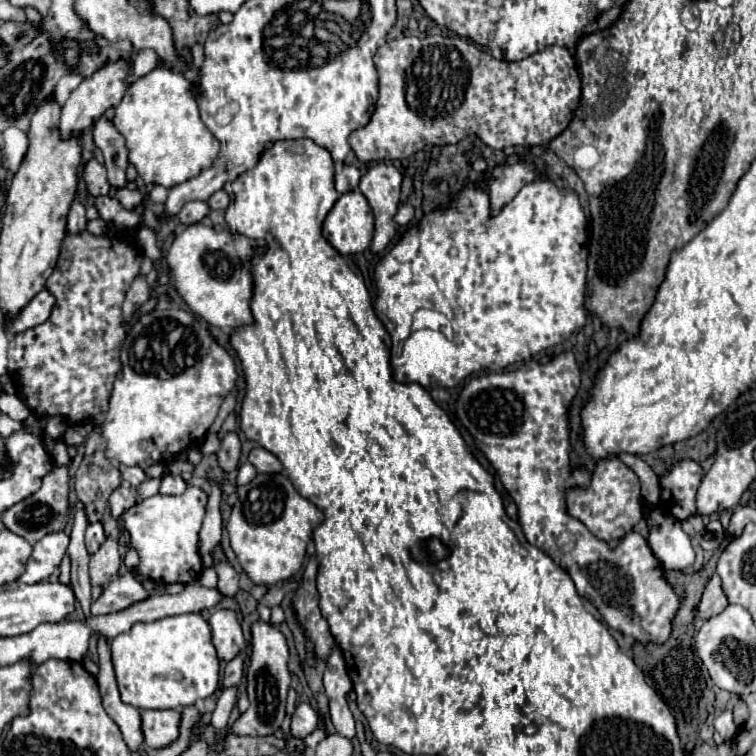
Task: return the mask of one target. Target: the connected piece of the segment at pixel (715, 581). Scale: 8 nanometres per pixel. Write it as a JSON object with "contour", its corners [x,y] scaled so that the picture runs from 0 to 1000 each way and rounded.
{"contour":[[[942,761],[942,766],[937,769],[934,779],[931,779],[931,787],[929,787],[929,795],[923,800],[923,816],[929,819],[937,819],[937,816],[944,816],[950,811],[955,811],[955,806],[960,806],[963,800],[963,790],[955,779],[955,771],[952,771],[952,763],[950,761]]]}

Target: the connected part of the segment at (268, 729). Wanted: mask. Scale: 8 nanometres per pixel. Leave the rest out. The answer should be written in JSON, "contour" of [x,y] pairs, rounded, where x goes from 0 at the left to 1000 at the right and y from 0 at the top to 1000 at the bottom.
{"contour":[[[336,821],[333,824],[333,864],[331,880],[325,888],[328,898],[328,925],[331,935],[323,946],[317,946],[304,970],[320,970],[331,975],[360,972],[376,954],[378,946],[378,917],[384,909],[384,885],[381,885],[381,851],[378,843],[357,824]]]}

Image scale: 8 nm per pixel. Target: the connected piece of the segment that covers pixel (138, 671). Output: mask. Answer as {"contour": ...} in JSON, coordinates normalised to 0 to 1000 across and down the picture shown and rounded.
{"contour":[[[262,811],[180,824],[172,835],[151,843],[146,858],[159,922],[183,938],[238,938],[288,911],[291,874],[280,853],[280,832]]]}

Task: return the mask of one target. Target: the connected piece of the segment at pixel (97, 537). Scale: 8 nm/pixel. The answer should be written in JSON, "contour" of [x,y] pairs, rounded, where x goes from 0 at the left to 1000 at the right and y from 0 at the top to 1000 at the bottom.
{"contour":[[[132,689],[116,692],[116,700],[114,700],[114,726],[116,726],[119,731],[130,729],[130,724],[135,721],[138,713],[140,713],[140,708],[138,708],[135,692],[132,692]]]}

